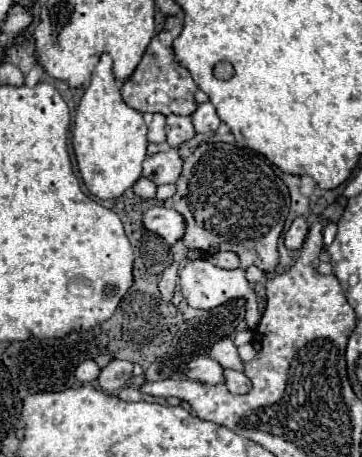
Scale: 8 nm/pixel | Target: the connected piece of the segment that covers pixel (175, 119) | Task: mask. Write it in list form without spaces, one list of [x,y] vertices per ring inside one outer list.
[[[170,114],[166,118],[166,130],[168,130],[166,142],[172,148],[180,146],[182,142],[188,142],[196,134],[194,126],[192,126],[192,118],[188,118],[188,116],[174,116],[174,114]]]

